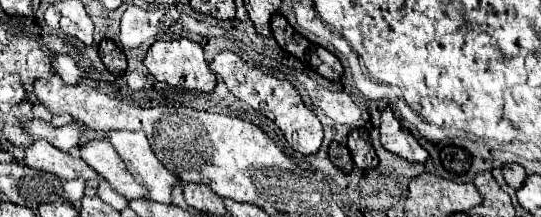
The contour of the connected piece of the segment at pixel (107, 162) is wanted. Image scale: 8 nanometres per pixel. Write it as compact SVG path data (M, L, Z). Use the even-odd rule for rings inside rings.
M108 140L86 142L76 150L76 156L86 160L88 166L92 166L104 180L108 180L108 184L124 198L144 200L148 196L148 190L134 180L134 176L126 170L126 164L122 162L122 158L118 158L118 152L114 150L114 146L110 146Z

